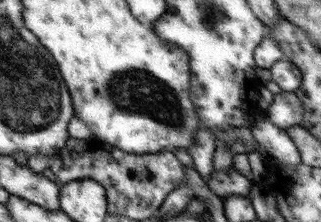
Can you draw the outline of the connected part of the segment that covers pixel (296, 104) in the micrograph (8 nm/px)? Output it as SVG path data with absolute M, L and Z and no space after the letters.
M283 91L274 94L266 115L268 120L280 129L299 127L303 120L303 103L294 92Z

